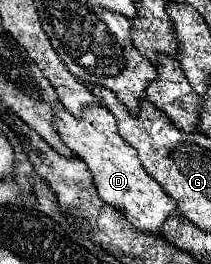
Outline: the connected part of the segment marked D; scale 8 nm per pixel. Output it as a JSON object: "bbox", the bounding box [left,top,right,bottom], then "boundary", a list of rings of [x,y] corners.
{"bbox":[52,102,176,236],"boundary":[[[56,102],[52,126],[62,142],[90,168],[100,200],[118,208],[128,218],[128,222],[132,222],[132,226],[140,228],[142,232],[160,236],[162,222],[168,214],[176,212],[176,204],[172,204],[172,200],[162,192],[160,184],[152,182],[152,178],[144,172],[138,162],[138,152],[120,138],[116,118],[96,104],[88,104],[76,118],[60,102]]]}

